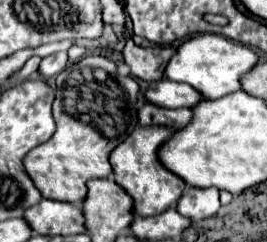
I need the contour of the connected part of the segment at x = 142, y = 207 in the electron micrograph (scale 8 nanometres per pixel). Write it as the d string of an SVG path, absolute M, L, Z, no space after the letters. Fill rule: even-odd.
M137 127L117 149L111 153L111 167L115 173L115 183L121 185L131 197L133 197L133 213L137 217L151 217L167 211L169 207L175 207L183 189L185 181L179 179L173 173L167 173L167 169L157 159L159 145L171 137L173 129L157 129L153 127Z

